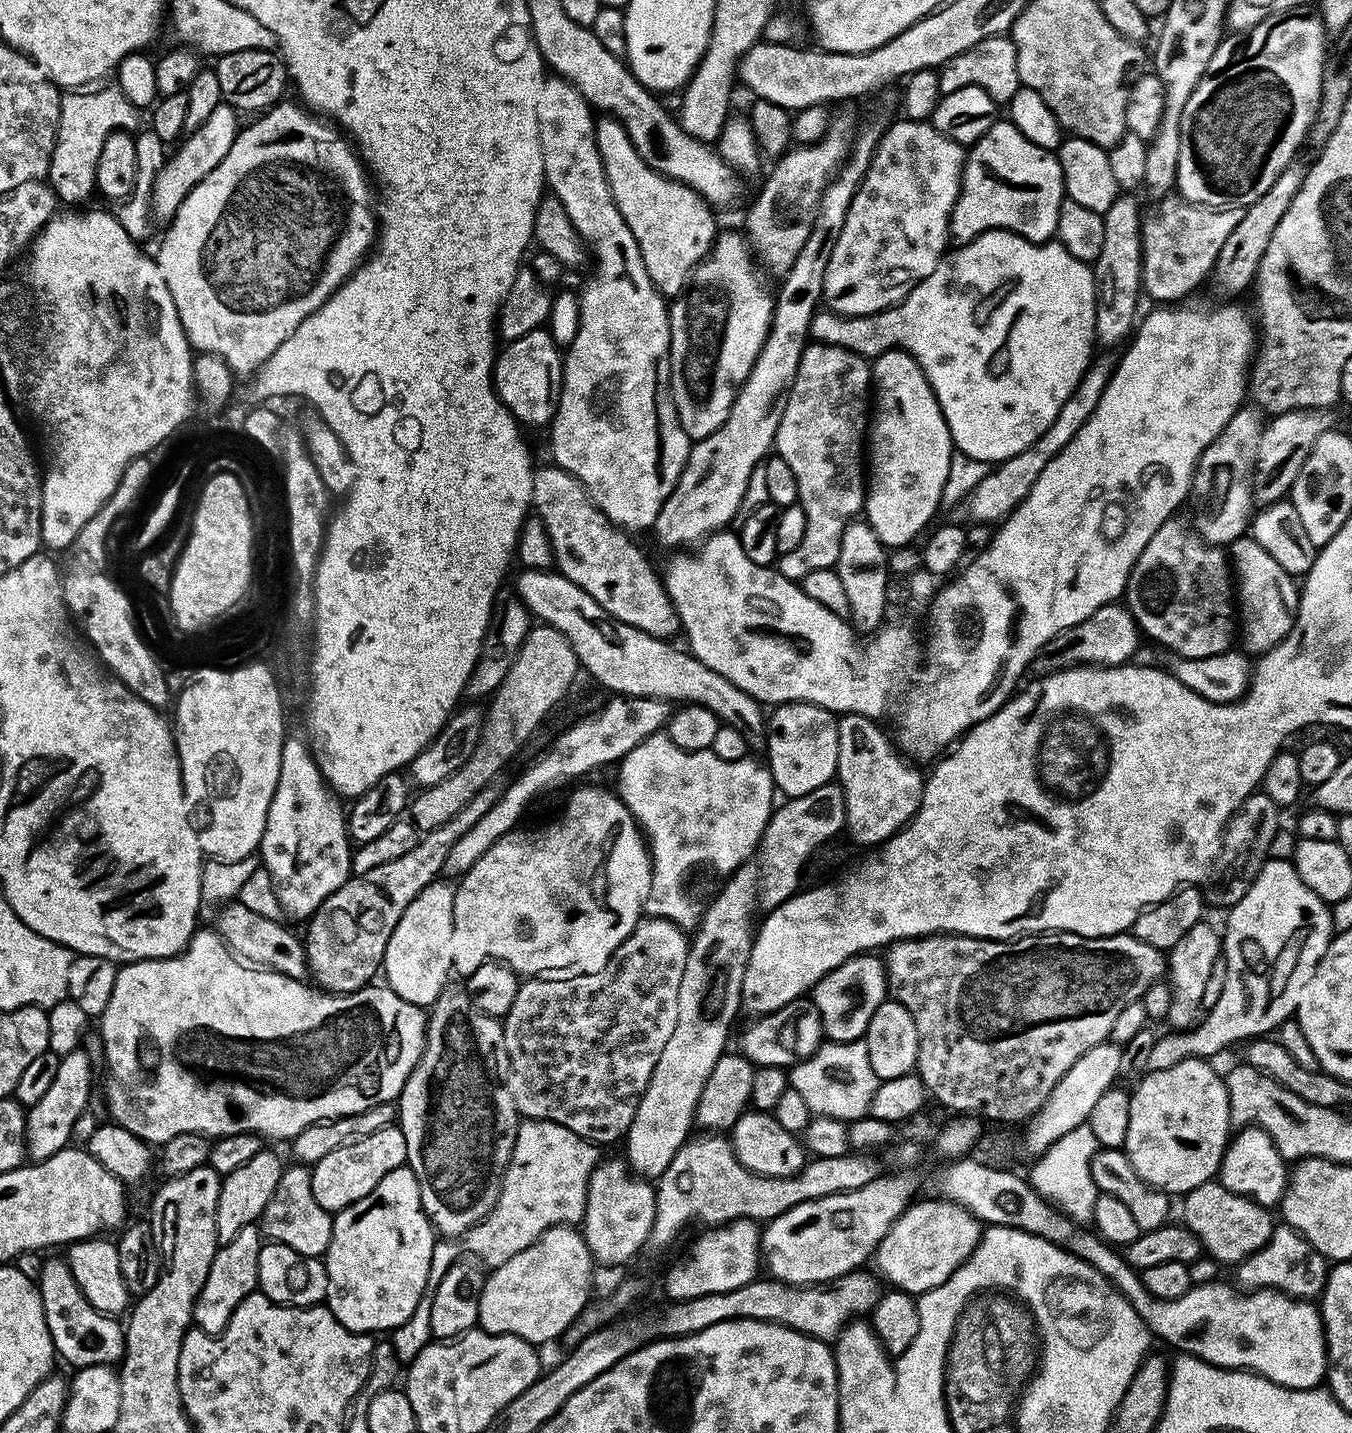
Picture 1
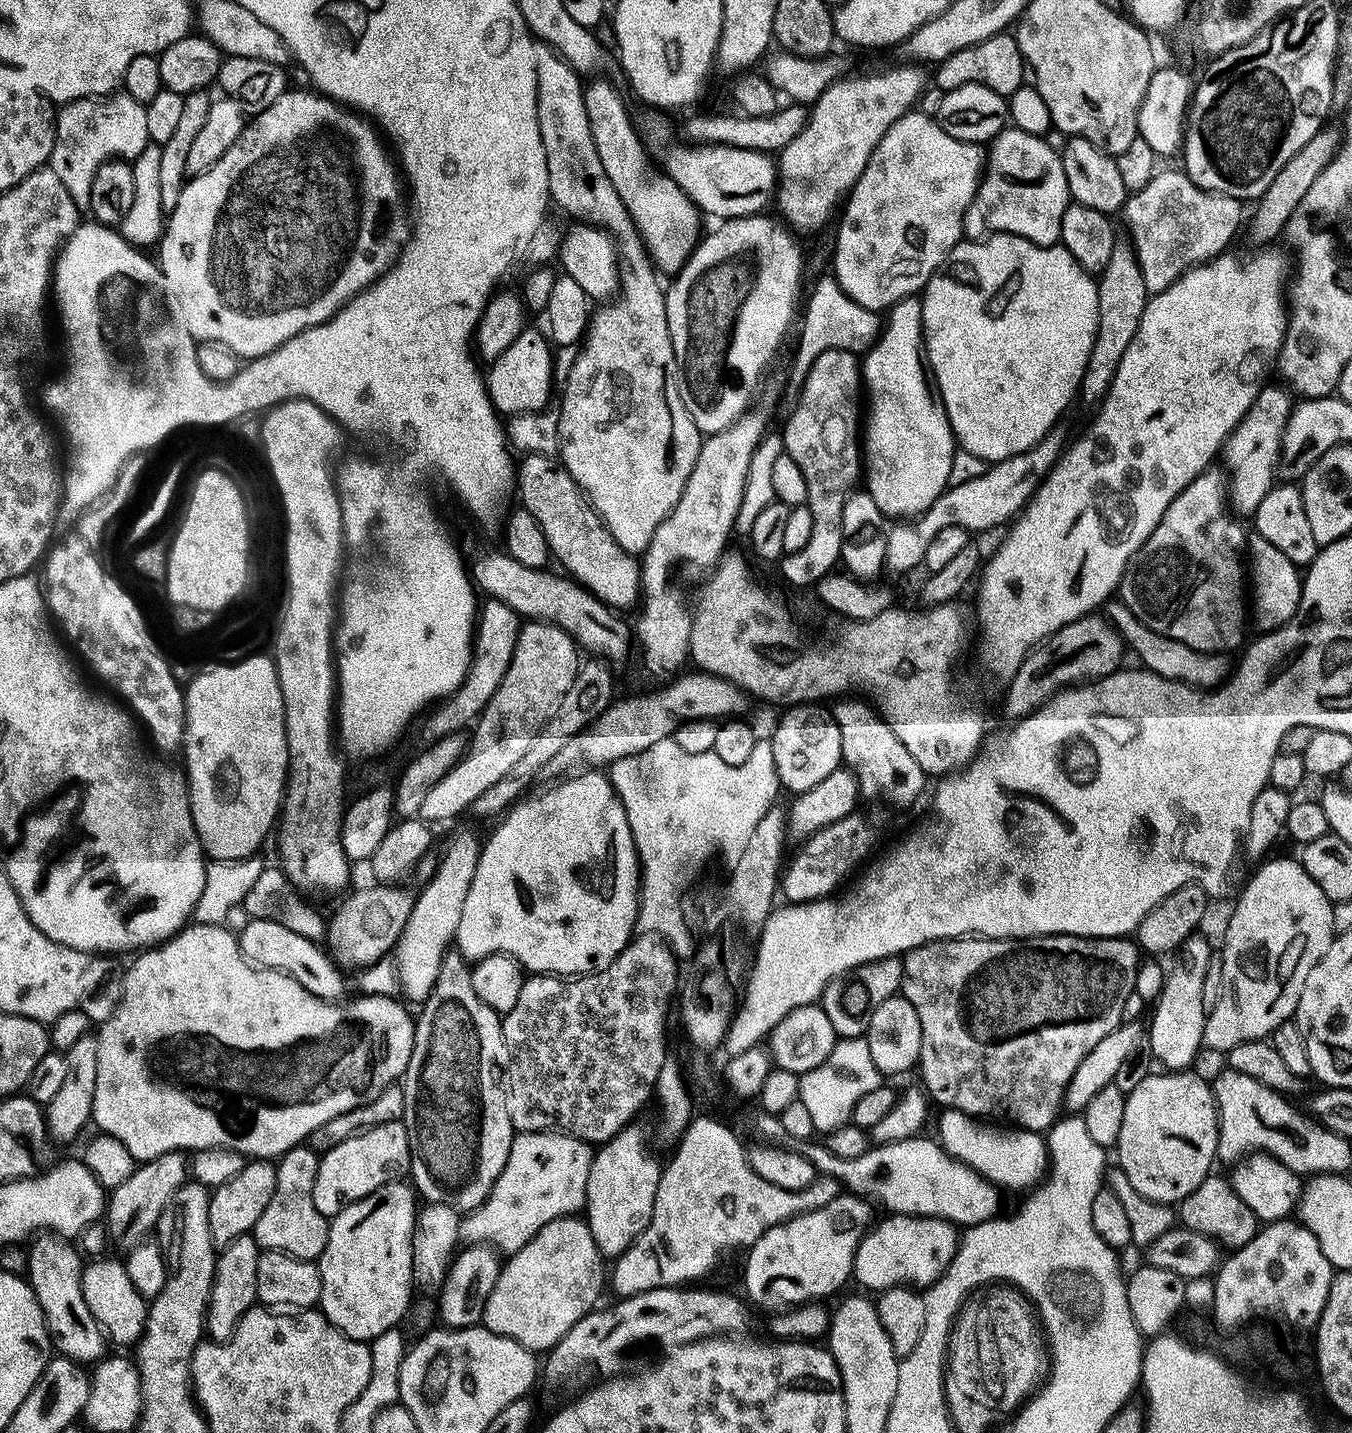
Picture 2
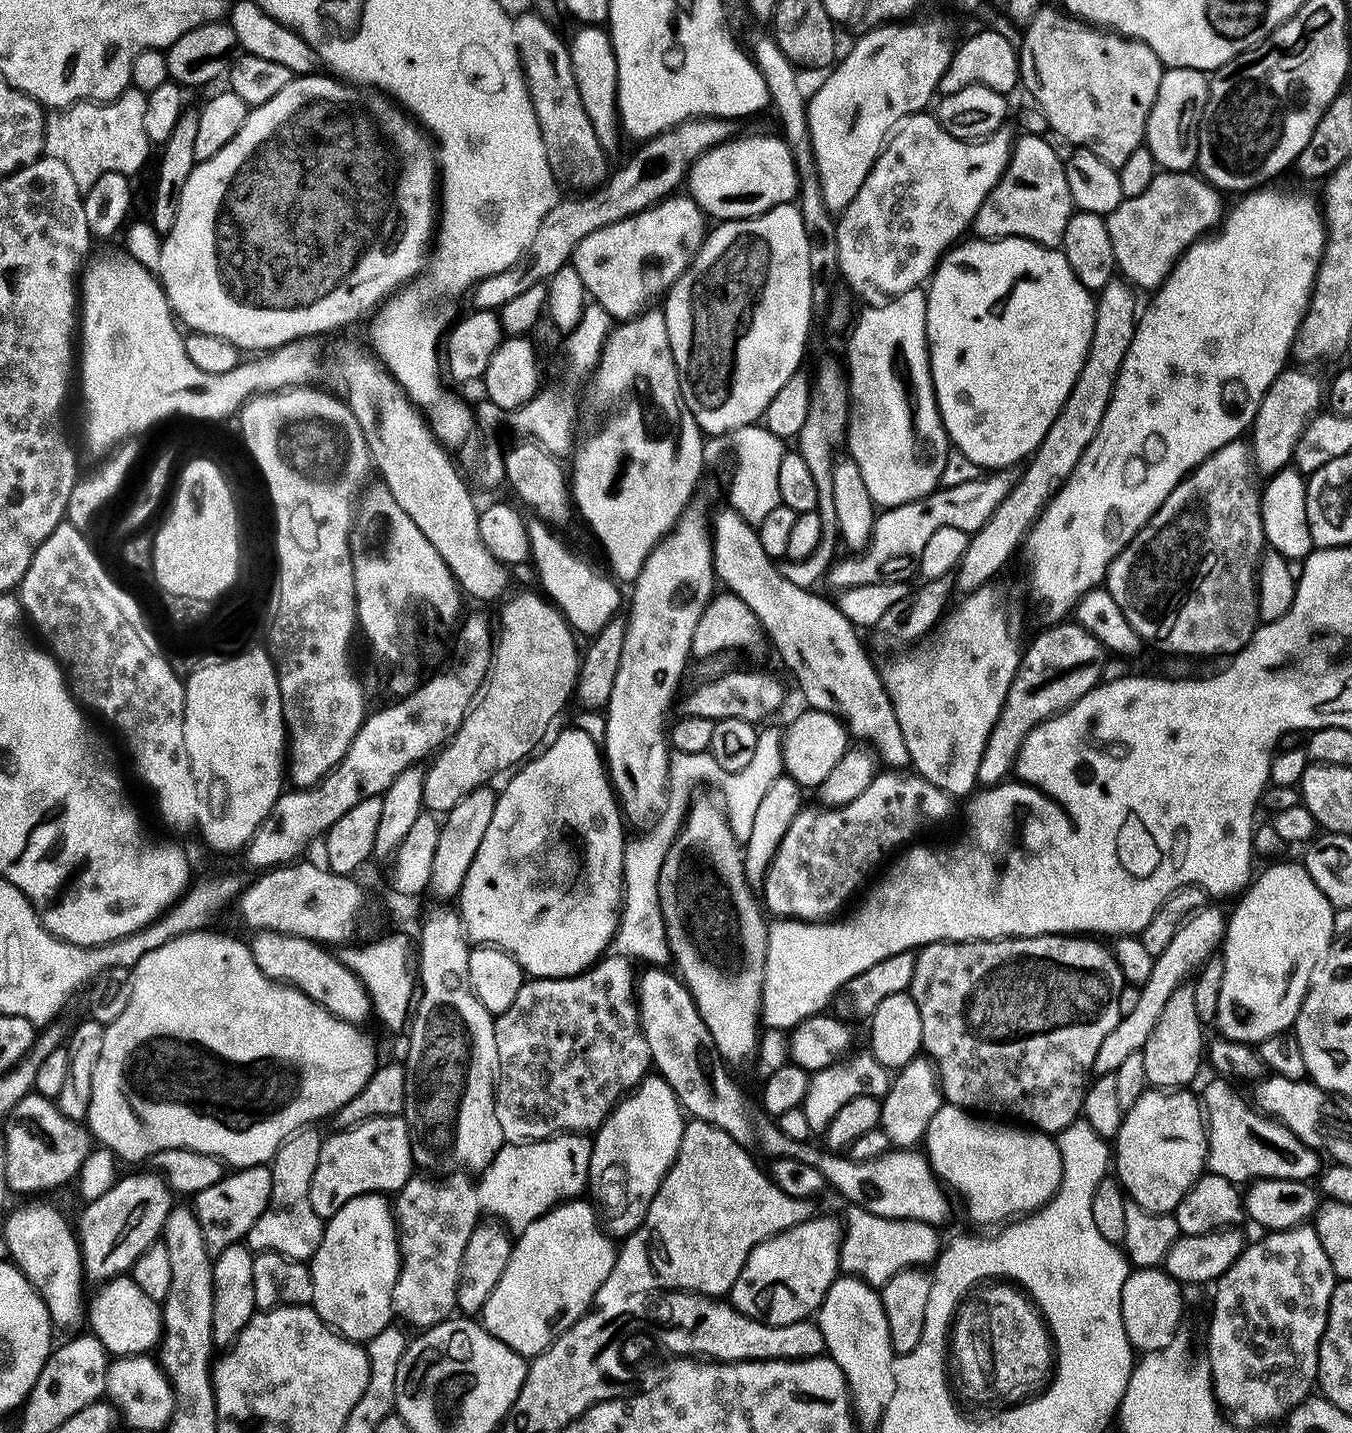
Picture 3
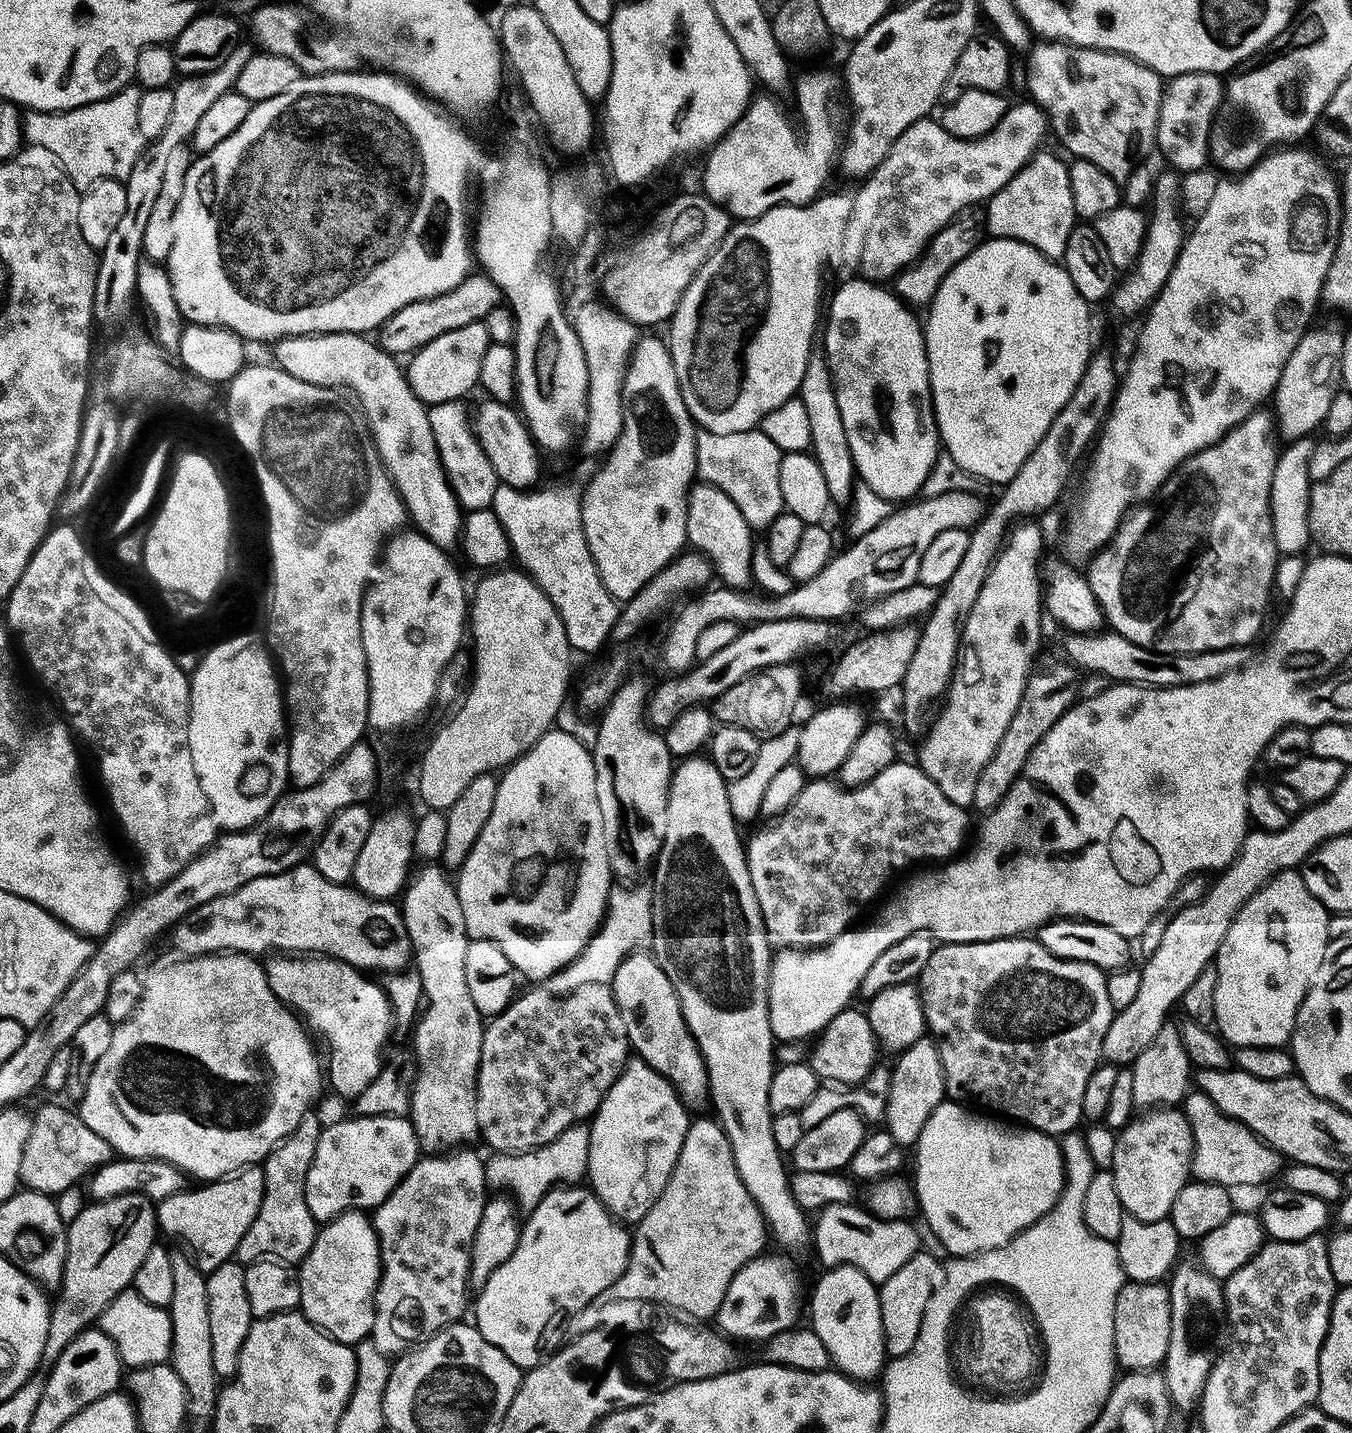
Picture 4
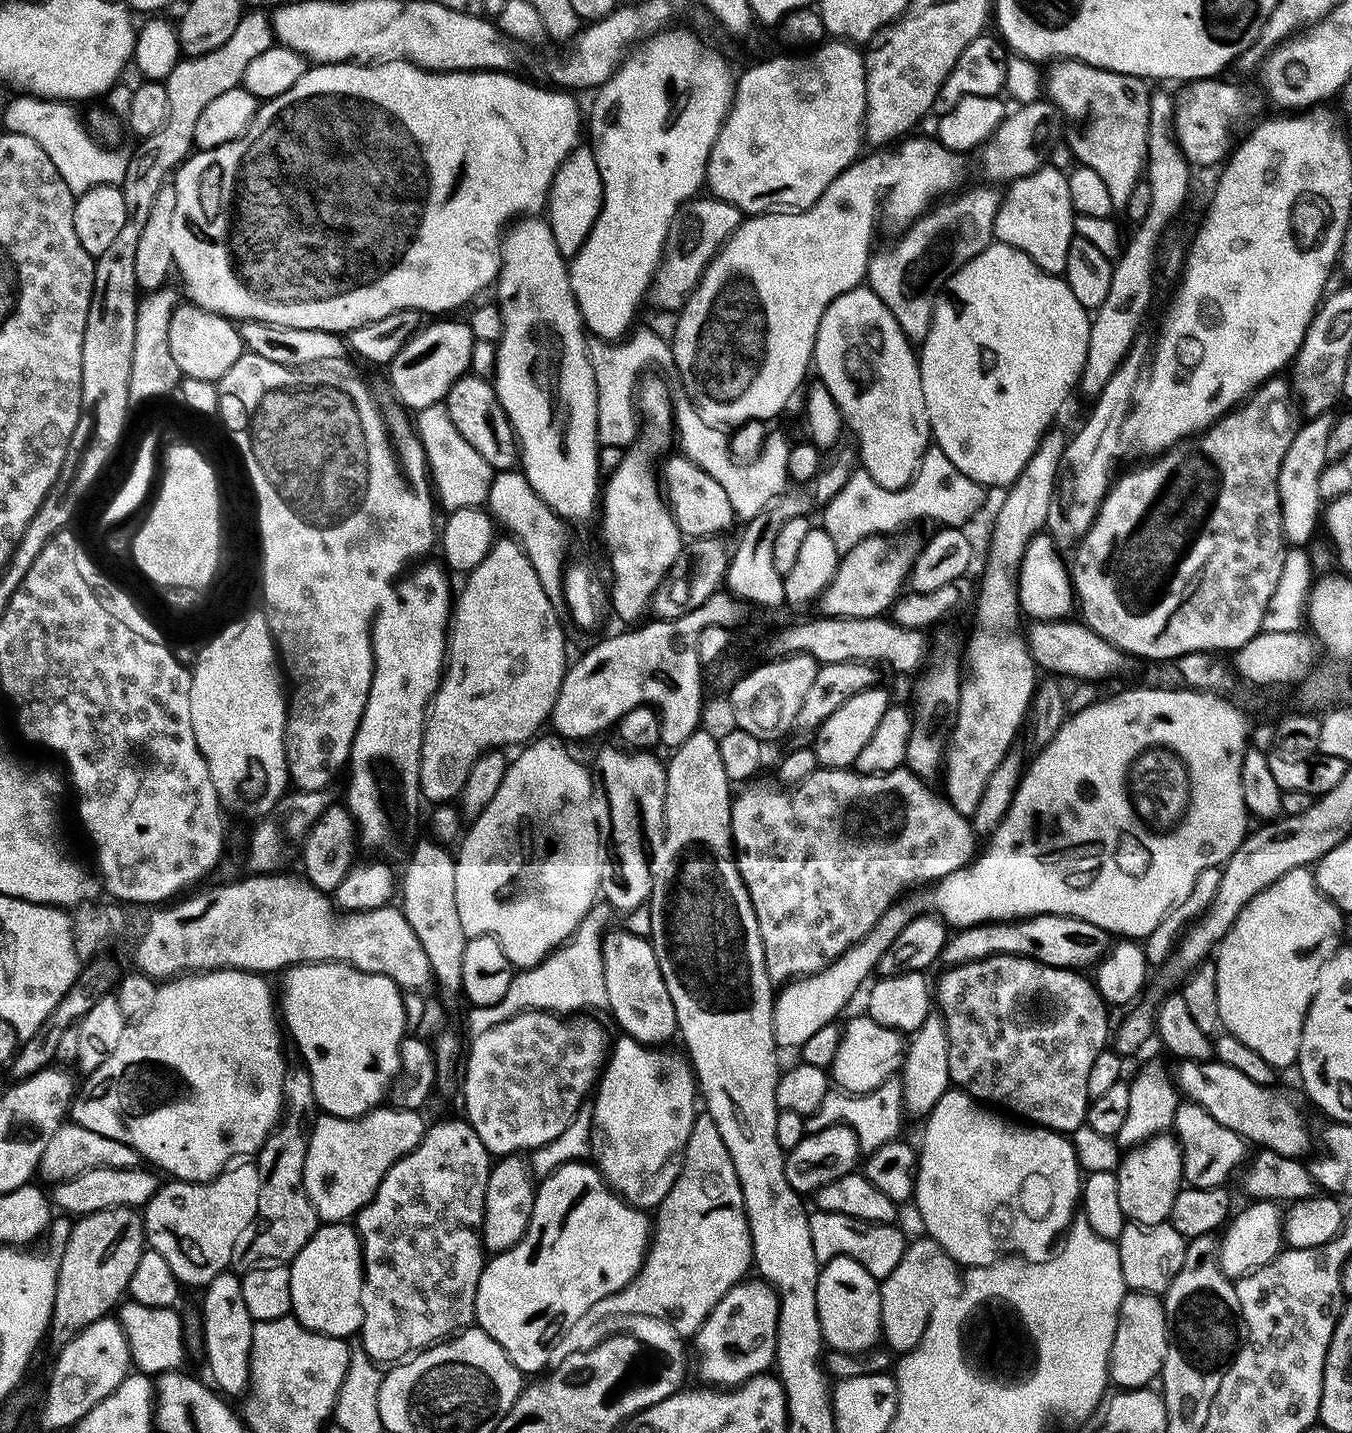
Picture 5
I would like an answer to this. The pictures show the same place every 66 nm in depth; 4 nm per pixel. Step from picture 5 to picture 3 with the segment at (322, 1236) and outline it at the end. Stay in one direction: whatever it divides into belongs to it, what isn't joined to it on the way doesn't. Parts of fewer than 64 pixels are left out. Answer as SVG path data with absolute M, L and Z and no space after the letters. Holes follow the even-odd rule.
M367 1192L364 1196L346 1202L342 1210L327 1217L324 1237L310 1267L314 1284L310 1306L340 1335L348 1340L367 1342L374 1339L383 1328L391 1325L394 1320L392 1310L394 1282L398 1282L400 1273L400 1237L396 1230L394 1208L389 1197L378 1192Z

